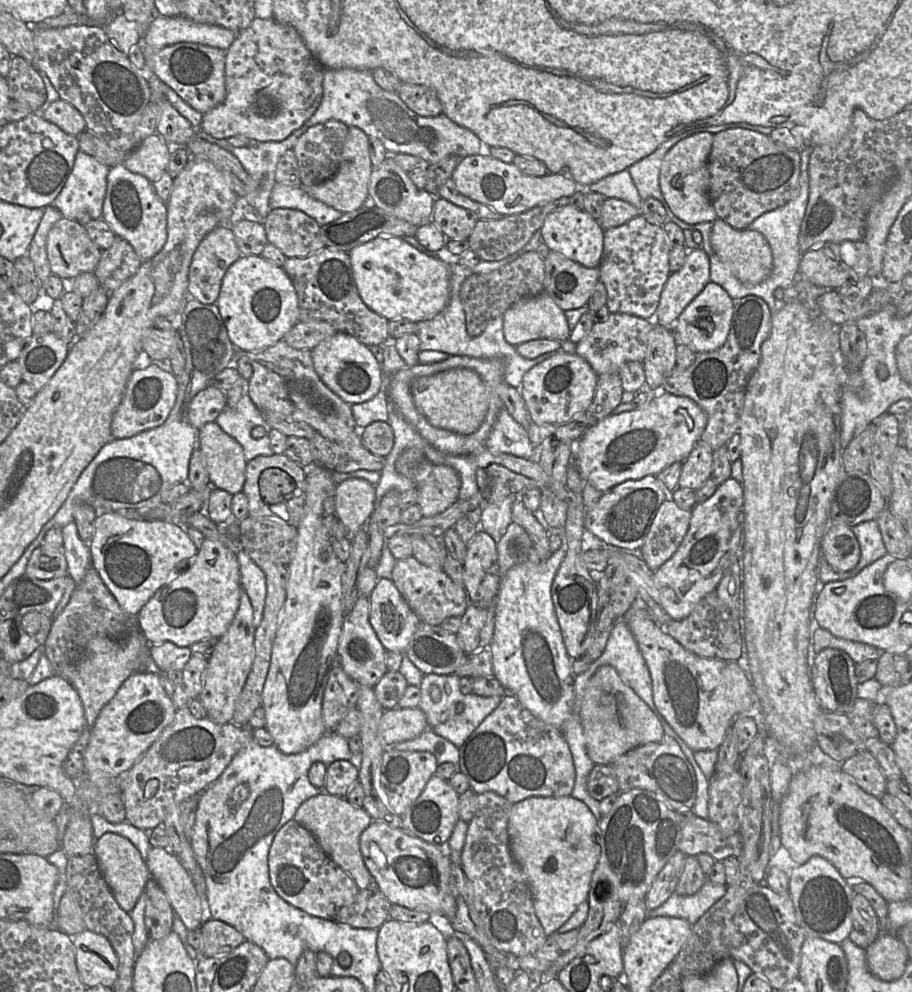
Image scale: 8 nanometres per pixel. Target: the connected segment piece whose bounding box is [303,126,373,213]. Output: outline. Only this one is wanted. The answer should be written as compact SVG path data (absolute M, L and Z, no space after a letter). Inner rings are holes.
M350 126L342 151L341 162L334 176L314 186L303 187L313 198L346 213L361 207L368 197L368 186L370 175L373 170L369 155L369 137L365 132L356 127Z

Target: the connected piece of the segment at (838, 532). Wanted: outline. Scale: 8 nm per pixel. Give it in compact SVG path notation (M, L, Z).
M833 524L823 535L821 555L835 571L851 571L860 561L860 545L852 528L845 524Z

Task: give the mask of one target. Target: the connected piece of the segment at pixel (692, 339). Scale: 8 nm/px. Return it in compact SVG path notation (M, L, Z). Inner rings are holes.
M710 281L686 306L673 325L676 344L686 345L697 353L711 352L722 347L731 326L733 301L724 288Z

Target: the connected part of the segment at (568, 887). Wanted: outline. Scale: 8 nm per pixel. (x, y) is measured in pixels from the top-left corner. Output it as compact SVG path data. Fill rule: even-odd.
M533 796L512 806L509 847L526 878L535 914L547 937L588 899L590 881L601 853L598 826L599 820L588 806L572 796Z

